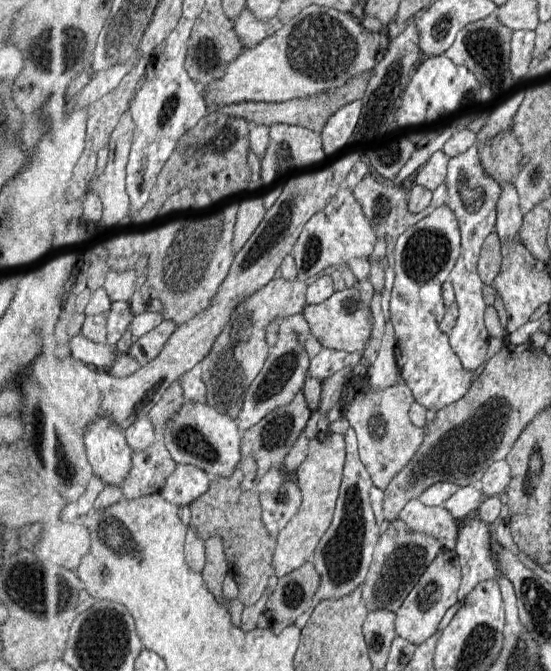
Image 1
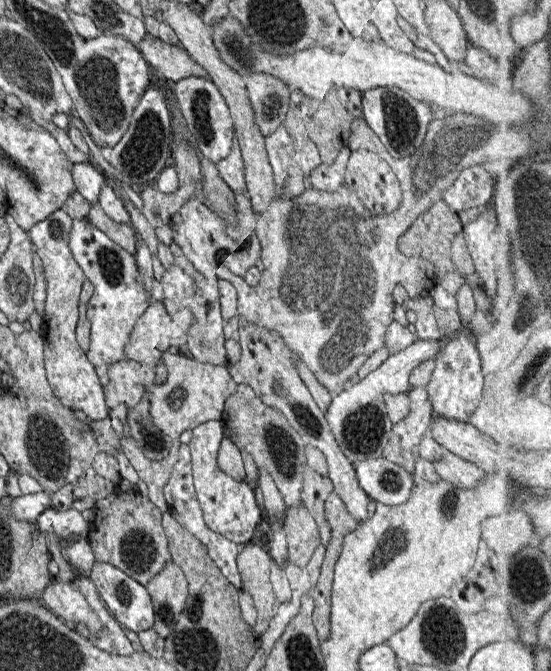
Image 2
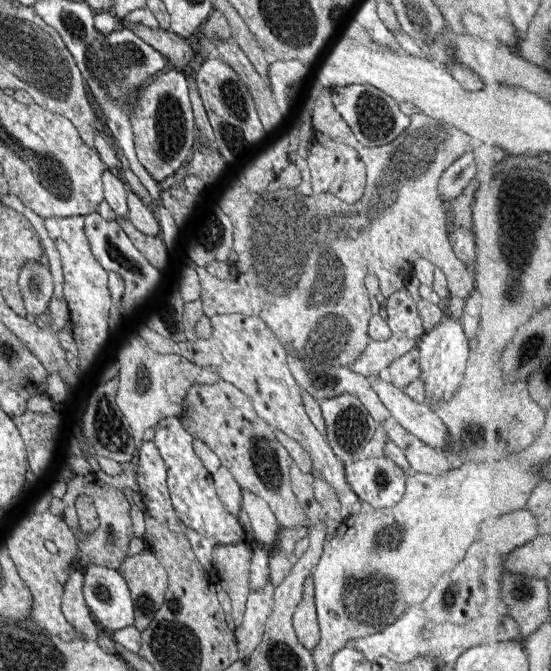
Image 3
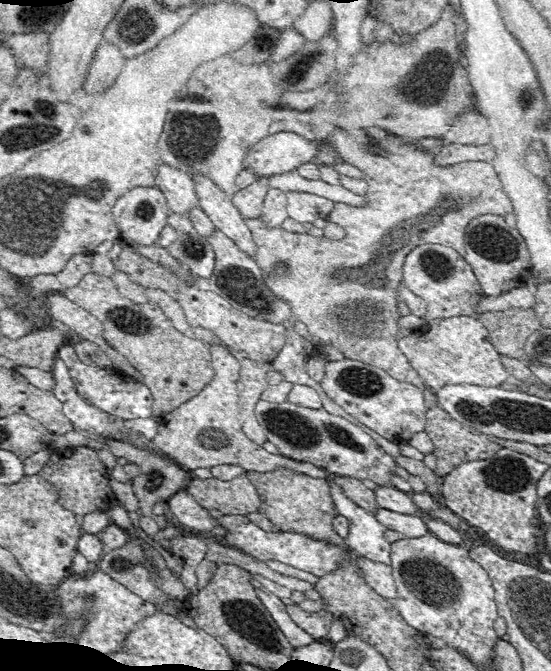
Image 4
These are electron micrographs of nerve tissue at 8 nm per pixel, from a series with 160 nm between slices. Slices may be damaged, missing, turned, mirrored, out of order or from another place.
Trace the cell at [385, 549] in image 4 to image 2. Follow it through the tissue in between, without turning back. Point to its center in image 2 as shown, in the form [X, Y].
[118, 301]

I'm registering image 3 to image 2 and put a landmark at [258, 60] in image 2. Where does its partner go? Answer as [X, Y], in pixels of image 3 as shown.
[281, 61]

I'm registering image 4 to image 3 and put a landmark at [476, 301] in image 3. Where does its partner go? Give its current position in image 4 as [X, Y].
[318, 126]

